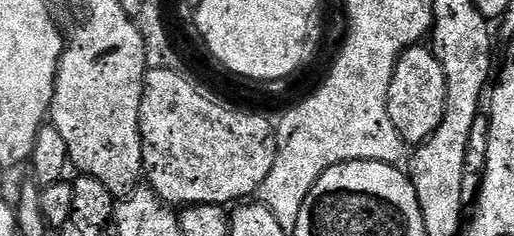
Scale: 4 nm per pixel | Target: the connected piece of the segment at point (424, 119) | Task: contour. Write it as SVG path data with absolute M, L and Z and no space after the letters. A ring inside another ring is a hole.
M417 44L397 58L394 76L390 80L388 111L394 128L405 143L419 144L434 136L448 111L448 81L442 64L438 64L431 49Z

